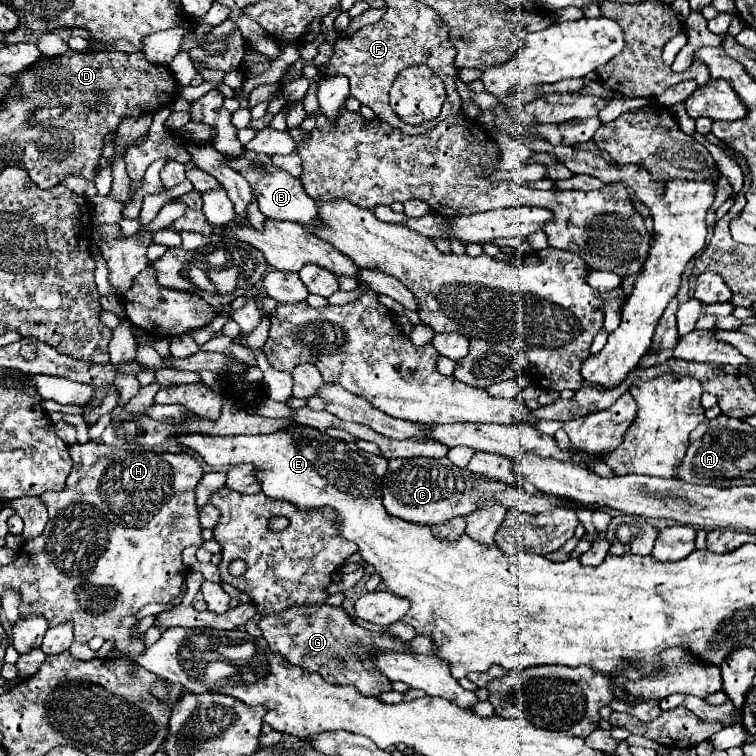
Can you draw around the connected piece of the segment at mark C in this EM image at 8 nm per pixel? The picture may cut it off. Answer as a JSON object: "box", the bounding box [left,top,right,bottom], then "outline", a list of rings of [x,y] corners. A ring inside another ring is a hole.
{"box":[382,457,560,525],"outline":[[[414,457],[414,459],[390,459],[388,471],[382,479],[382,493],[384,493],[384,507],[390,515],[400,517],[410,523],[422,525],[436,525],[450,517],[450,511],[466,511],[466,515],[474,513],[476,509],[484,507],[486,503],[498,503],[504,507],[516,507],[520,511],[540,513],[546,507],[560,505],[560,501],[552,495],[528,495],[516,487],[506,487],[504,483],[490,481],[484,477],[476,477],[466,469],[456,467],[446,457],[442,459],[428,459],[428,457]]]}

